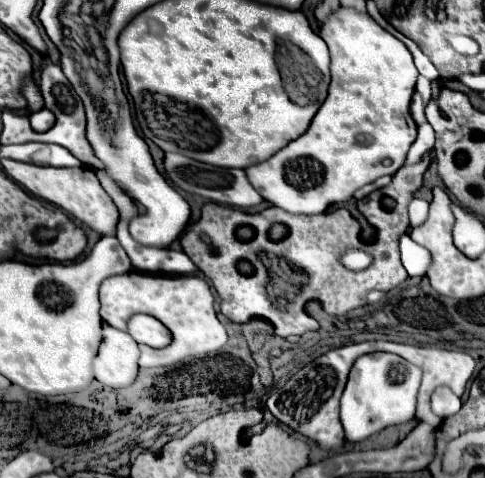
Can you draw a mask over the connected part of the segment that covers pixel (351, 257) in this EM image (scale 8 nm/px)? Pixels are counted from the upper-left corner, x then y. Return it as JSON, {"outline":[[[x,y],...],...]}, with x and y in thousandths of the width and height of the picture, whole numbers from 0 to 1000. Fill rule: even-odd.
{"outline":[[[720,523],[720,527],[703,540],[703,548],[707,548],[720,565],[748,565],[748,561],[757,561],[757,556],[765,552],[765,536],[753,531],[753,527],[744,527],[744,523]]]}

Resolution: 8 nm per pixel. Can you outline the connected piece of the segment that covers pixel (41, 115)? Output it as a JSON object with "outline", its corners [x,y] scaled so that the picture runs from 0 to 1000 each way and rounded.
{"outline":[[[89,226],[82,232],[76,230],[76,238],[60,238],[64,247],[64,268],[72,276],[93,276],[101,272],[113,259],[111,238],[97,226]]]}

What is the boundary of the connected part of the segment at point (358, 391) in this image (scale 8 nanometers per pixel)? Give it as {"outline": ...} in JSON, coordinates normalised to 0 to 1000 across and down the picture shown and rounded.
{"outline":[[[753,741],[720,782],[711,820],[703,828],[703,887],[720,925],[744,925],[790,900],[794,891],[831,887],[856,874],[856,828],[868,799],[868,774],[819,741]]]}

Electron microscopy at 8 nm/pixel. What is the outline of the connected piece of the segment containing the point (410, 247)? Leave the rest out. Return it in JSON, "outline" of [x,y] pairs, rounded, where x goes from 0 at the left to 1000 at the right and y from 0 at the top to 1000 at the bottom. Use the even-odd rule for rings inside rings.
{"outline":[[[831,490],[823,502],[827,519],[827,548],[843,577],[876,577],[880,556],[889,556],[889,527],[864,515],[843,490]]]}

